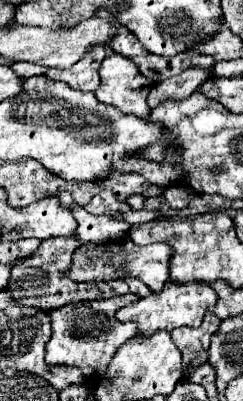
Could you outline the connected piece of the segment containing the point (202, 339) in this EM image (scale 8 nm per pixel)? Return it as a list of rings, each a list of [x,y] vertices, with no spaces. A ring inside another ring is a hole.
[[[207,312],[203,318],[203,324],[197,328],[175,328],[171,332],[171,340],[177,344],[183,356],[183,378],[189,378],[189,374],[207,362],[207,348],[211,334],[219,328],[221,320]]]

